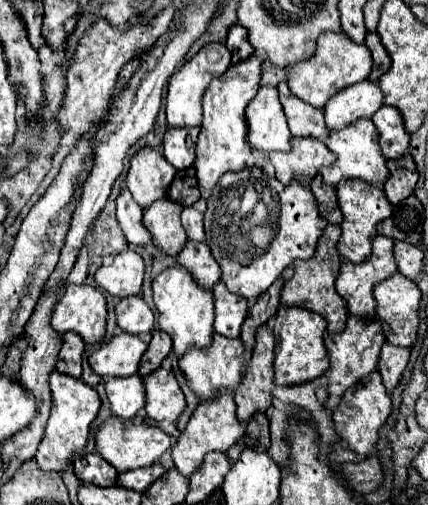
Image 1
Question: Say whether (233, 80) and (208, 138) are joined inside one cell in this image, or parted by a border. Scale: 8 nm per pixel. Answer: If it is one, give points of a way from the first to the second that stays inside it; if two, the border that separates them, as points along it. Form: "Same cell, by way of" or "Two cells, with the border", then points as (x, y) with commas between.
Same cell, by way of (220, 125)

